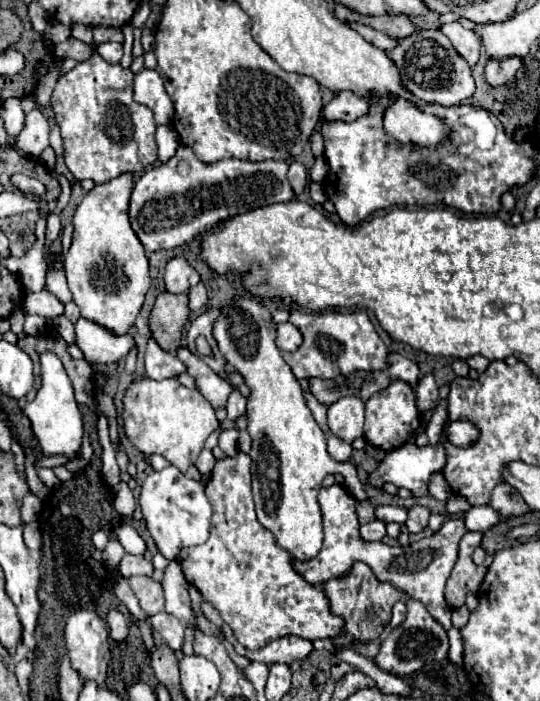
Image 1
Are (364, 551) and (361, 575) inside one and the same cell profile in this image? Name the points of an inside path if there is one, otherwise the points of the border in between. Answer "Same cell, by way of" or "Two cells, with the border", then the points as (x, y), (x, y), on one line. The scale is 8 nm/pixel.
Two cells, with the border (322, 585), (329, 580), (347, 577), (357, 562), (364, 562), (373, 571), (377, 580), (392, 584), (401, 592), (404, 592), (405, 598)

